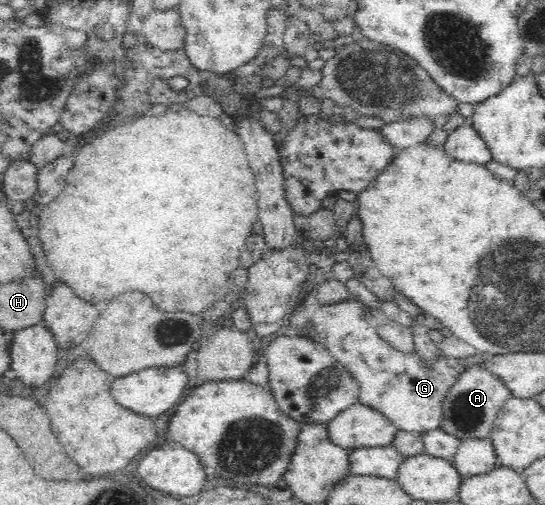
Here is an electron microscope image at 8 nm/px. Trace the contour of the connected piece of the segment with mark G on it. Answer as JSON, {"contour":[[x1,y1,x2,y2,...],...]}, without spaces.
{"contour":[[362,302,321,306,308,321,312,326,307,329,305,336,321,342,335,355,337,360,349,368,354,378,361,383,360,402,373,407,373,409,385,414,387,418,398,428,411,432,426,433,427,431,441,429,445,411,445,396,448,390,452,390,461,374,469,368,467,360,463,358,448,359,439,354,437,362,429,364,416,351,403,352,391,347,379,337,379,334,370,326,365,319]]}

